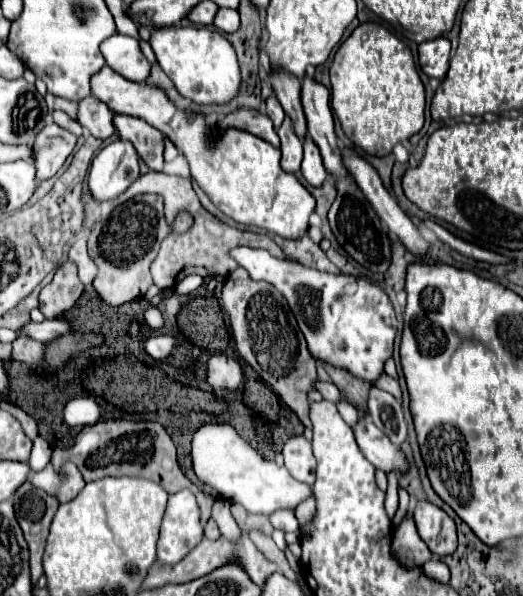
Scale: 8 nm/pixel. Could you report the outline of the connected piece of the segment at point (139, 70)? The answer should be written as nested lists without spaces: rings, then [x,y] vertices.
[[[115,33],[101,43],[101,53],[107,65],[125,79],[135,83],[145,83],[145,79],[149,77],[151,65],[141,53],[139,41],[135,37]]]

